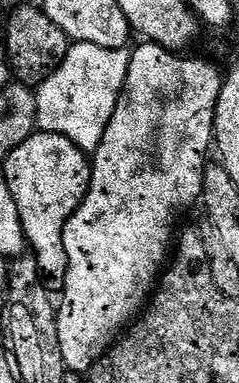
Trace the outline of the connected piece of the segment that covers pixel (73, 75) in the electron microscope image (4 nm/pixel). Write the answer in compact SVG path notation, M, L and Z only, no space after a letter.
M73 42L66 52L65 59L57 66L57 70L40 86L36 87L37 95L37 130L46 134L62 134L67 140L74 142L80 150L95 152L103 140L103 132L107 132L107 124L117 107L121 89L125 86L129 71L128 49L112 50L99 48L99 44Z

